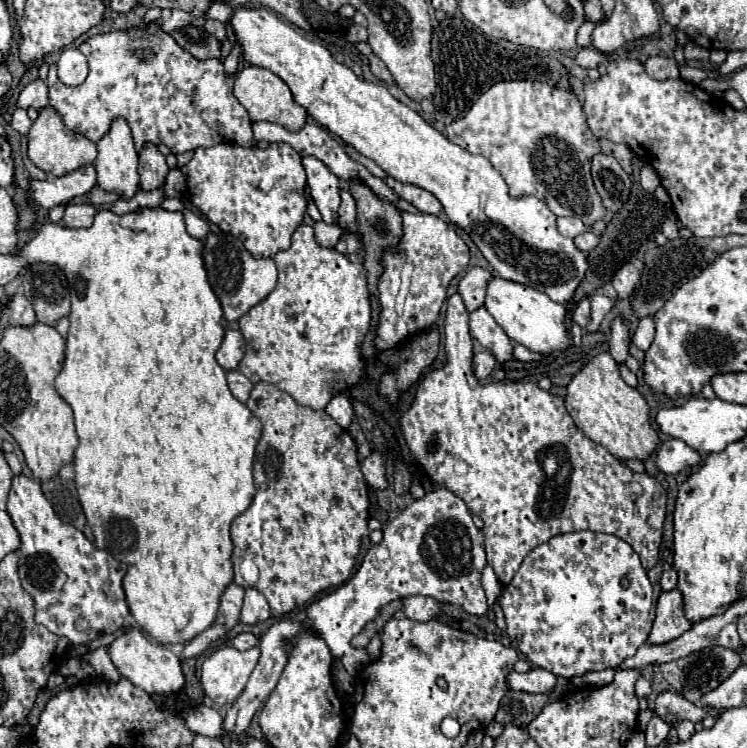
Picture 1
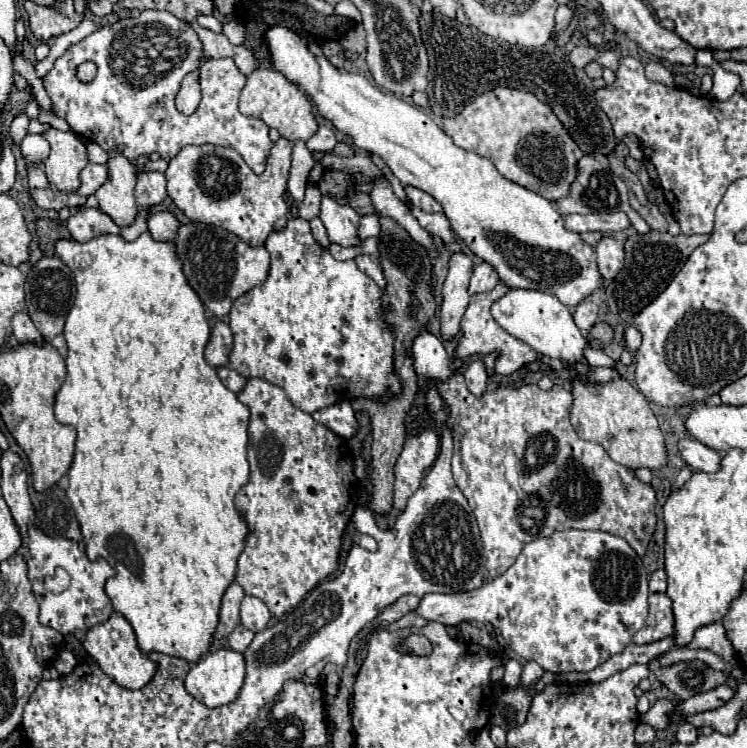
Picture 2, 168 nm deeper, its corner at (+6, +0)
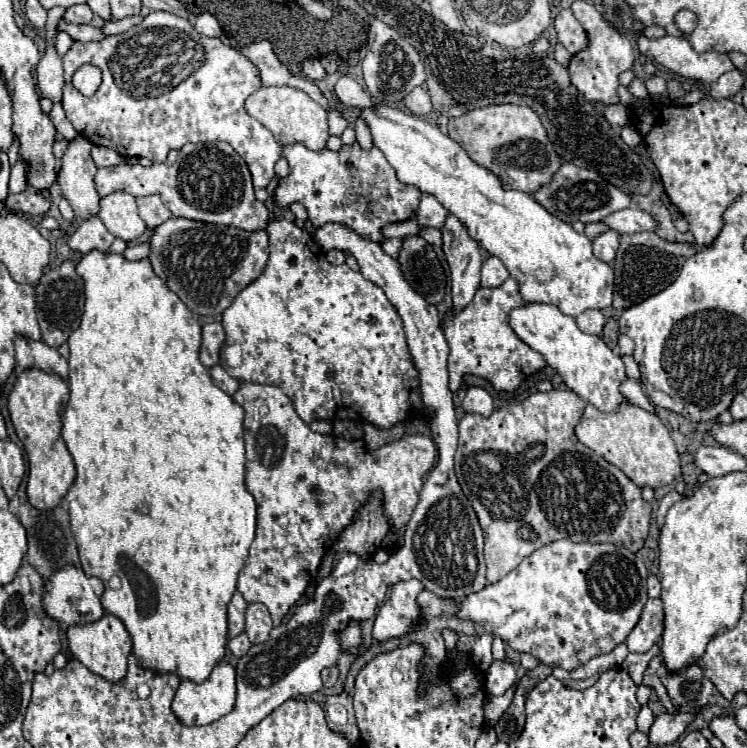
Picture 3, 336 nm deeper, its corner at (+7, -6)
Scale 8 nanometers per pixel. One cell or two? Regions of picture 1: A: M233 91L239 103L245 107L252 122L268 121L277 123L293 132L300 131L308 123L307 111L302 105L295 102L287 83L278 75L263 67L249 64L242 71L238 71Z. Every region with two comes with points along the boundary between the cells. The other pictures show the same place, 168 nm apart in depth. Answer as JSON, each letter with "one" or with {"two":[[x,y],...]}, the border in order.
{"A":"one"}

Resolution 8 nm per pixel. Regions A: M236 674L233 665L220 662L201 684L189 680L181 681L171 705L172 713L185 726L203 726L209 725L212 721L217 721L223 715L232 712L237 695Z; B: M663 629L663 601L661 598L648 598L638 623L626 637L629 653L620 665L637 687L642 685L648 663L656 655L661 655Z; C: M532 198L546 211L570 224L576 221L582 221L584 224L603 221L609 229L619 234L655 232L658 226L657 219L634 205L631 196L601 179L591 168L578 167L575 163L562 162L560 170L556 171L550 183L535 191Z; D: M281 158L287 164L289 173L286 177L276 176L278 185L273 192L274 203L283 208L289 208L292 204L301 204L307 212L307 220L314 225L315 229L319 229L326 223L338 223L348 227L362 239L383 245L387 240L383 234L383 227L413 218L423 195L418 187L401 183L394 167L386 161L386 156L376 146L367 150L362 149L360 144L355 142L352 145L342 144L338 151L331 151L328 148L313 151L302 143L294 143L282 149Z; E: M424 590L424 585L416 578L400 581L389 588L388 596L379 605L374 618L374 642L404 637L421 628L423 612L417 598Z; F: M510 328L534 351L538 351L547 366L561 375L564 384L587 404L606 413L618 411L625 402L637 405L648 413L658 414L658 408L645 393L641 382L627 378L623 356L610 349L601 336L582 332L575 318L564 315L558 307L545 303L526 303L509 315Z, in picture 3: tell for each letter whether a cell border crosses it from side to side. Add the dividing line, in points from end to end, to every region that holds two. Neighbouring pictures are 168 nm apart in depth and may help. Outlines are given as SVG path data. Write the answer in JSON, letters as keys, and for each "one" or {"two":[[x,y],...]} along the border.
{"A":"one","B":{"two":[[659,643],[656,641],[645,652],[629,652]]},"C":{"two":[[632,204],[611,212],[603,220]]},"D":"one","E":"one","F":{"two":[[627,378],[619,385],[619,390],[627,401]]}}

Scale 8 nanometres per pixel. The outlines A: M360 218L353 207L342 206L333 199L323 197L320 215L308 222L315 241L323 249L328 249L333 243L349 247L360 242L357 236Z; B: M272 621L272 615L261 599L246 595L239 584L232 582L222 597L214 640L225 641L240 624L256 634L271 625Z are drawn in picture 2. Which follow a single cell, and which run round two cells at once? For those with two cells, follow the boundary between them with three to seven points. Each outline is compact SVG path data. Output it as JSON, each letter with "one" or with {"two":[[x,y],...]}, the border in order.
{"A":{"two":[[319,216],[318,218],[326,230],[326,235],[332,243]]},"B":{"two":[[245,594],[240,600],[239,605],[240,623]]}}

